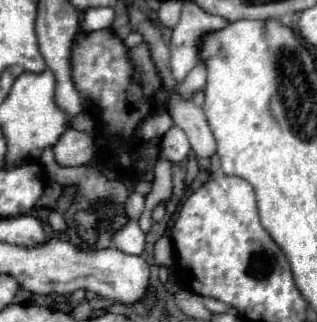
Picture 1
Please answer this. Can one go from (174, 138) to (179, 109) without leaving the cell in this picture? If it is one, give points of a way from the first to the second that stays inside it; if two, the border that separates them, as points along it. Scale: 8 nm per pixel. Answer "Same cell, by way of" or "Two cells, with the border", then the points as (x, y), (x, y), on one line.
Two cells, with the border (174, 126), (180, 127), (185, 132), (185, 135), (187, 135), (187, 137), (189, 138), (189, 143), (191, 144), (192, 149), (192, 157)

